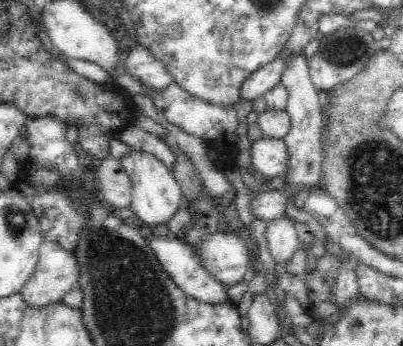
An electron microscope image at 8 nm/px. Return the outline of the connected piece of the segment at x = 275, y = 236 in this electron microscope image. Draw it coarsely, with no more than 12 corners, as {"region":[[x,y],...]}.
{"region":[[286,214],[266,221],[269,252],[286,263],[301,240]]}

